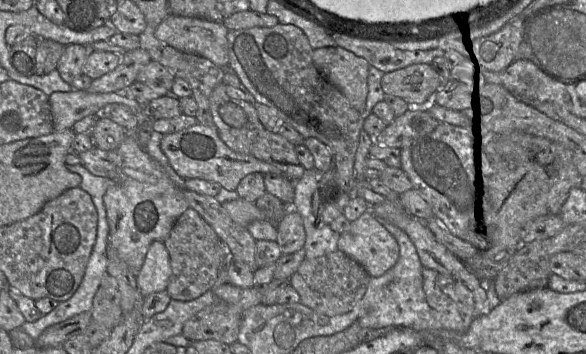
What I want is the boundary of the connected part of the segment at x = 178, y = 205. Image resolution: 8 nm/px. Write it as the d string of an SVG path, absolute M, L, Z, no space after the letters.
M136 130L126 133L116 152L121 157L123 166L156 177L154 183L141 182L133 178L115 182L106 190L103 197L109 226L109 244L136 276L151 243L164 242L177 219L189 208L189 205L182 191L168 178L159 163L139 146Z

